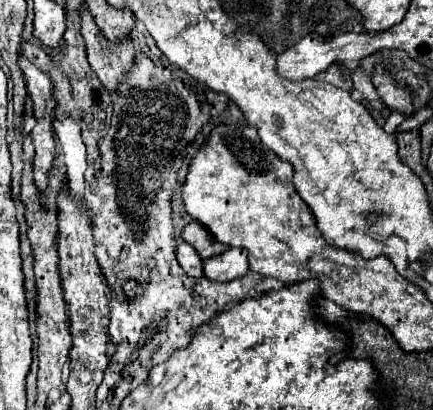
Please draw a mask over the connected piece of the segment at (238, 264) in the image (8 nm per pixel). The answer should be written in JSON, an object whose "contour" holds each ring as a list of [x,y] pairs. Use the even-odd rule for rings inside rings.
{"contour":[[[230,248],[220,256],[204,260],[204,276],[218,282],[230,282],[248,272],[248,252],[244,248]]]}

